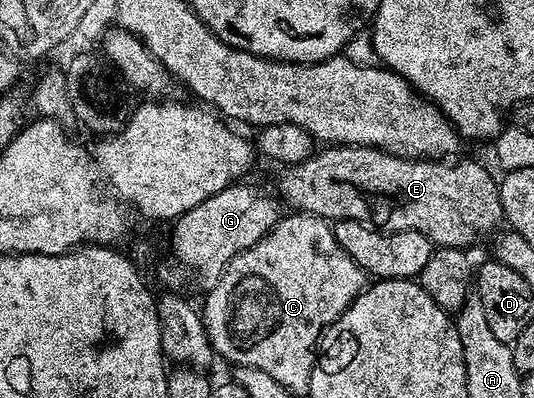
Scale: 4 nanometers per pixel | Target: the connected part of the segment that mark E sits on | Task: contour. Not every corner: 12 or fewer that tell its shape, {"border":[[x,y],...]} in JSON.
{"border":[[326,145],[280,199],[470,249],[503,222],[470,159]]}

